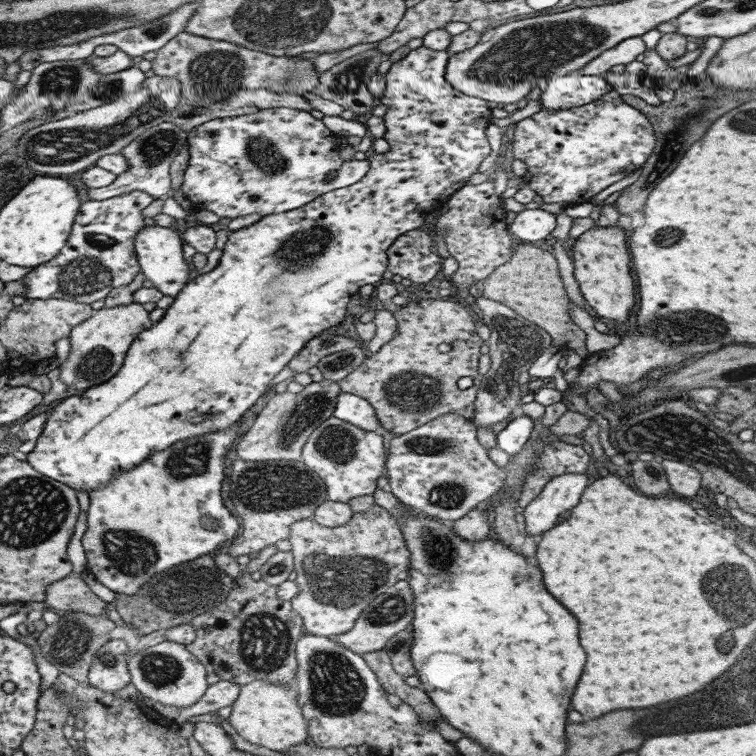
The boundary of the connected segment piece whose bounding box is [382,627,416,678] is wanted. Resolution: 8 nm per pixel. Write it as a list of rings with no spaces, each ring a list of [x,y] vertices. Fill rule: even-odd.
[[[407,627],[391,636],[382,648],[390,658],[393,670],[403,678],[416,674],[409,658],[411,644],[413,644],[413,633],[411,628]]]

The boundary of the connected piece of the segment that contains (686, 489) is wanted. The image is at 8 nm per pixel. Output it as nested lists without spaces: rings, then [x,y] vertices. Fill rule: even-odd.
[[[662,460],[660,465],[666,474],[666,482],[672,492],[690,497],[697,494],[701,487],[700,474],[687,464],[673,460]]]

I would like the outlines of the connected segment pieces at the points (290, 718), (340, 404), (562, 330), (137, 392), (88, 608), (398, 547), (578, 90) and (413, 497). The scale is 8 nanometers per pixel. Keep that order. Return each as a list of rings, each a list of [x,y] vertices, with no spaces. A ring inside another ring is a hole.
[[[295,676],[291,685],[270,684],[269,681],[252,680],[240,688],[237,699],[230,705],[231,714],[227,721],[237,735],[254,745],[264,746],[280,752],[309,740],[308,721],[304,718],[294,689]]]
[[[340,392],[335,400],[333,417],[361,427],[364,431],[375,431],[380,428],[372,406],[360,396]]]
[[[516,242],[512,250],[509,260],[483,280],[482,296],[505,304],[515,314],[542,328],[550,336],[551,346],[565,351],[573,350],[580,358],[587,356],[585,333],[572,322],[568,314],[569,298],[565,294],[553,253],[524,242]]]
[[[421,45],[410,50],[405,57],[397,62],[391,63],[384,75],[386,83],[383,94],[378,98],[378,102],[387,108],[382,116],[385,125],[382,138],[389,145],[387,152],[379,154],[373,152],[368,160],[369,170],[356,183],[326,192],[300,208],[280,214],[266,215],[250,226],[229,233],[215,268],[206,274],[193,278],[183,286],[173,302],[165,309],[163,316],[136,336],[129,346],[119,370],[109,380],[78,393],[65,395],[64,400],[51,409],[34,447],[26,453],[27,464],[30,464],[31,468],[37,470],[39,474],[65,484],[73,491],[81,490],[89,493],[93,490],[103,489],[110,480],[113,480],[115,474],[127,472],[129,468],[136,467],[137,464],[152,456],[153,452],[161,452],[167,446],[171,446],[179,440],[185,440],[185,438],[193,438],[193,436],[207,432],[217,432],[217,430],[229,428],[255,404],[255,400],[261,394],[271,391],[269,382],[273,380],[273,376],[277,372],[281,372],[285,368],[285,364],[293,356],[296,356],[297,352],[300,352],[309,340],[315,338],[319,332],[334,329],[335,325],[344,319],[345,306],[351,300],[351,296],[357,293],[357,289],[366,284],[374,285],[382,280],[382,274],[385,272],[387,264],[385,252],[395,241],[395,238],[409,230],[425,228],[430,213],[447,204],[449,196],[465,185],[469,176],[477,172],[481,160],[489,154],[489,144],[483,130],[490,122],[490,109],[487,107],[486,101],[461,94],[445,80],[445,65],[449,57],[447,51],[433,51]],[[299,240],[301,240],[301,252],[299,250],[289,252],[289,250],[293,250],[291,246],[299,244]]]
[[[71,573],[45,587],[43,600],[56,611],[79,611],[89,615],[105,615],[106,603],[85,585],[80,575]]]
[[[373,503],[371,508],[363,512],[354,512],[351,515],[351,518],[345,524],[342,524],[338,527],[324,527],[320,524],[317,524],[312,519],[299,519],[298,521],[293,522],[293,526],[289,528],[288,541],[291,545],[291,554],[292,554],[292,564],[293,570],[296,572],[296,578],[294,579],[295,584],[297,585],[297,592],[295,596],[291,598],[290,605],[292,609],[298,613],[302,620],[302,628],[304,633],[319,635],[322,637],[331,637],[333,635],[340,635],[341,633],[349,630],[355,619],[360,615],[360,612],[365,608],[373,598],[383,594],[388,588],[391,588],[397,580],[406,580],[407,579],[407,570],[409,570],[409,551],[405,547],[405,539],[403,539],[403,533],[401,533],[401,527],[397,523],[397,517],[393,517],[391,513],[387,513],[381,505]]]
[[[571,71],[563,76],[553,76],[540,91],[540,108],[545,110],[565,110],[597,100],[611,90],[601,76],[583,76]]]
[[[447,413],[405,434],[395,435],[387,444],[385,456],[389,492],[403,505],[449,522],[480,506],[501,489],[506,474],[504,468],[493,464],[476,434],[471,419]]]

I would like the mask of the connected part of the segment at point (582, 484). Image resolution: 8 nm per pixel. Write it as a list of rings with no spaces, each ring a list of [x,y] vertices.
[[[559,474],[547,480],[545,487],[538,495],[523,507],[522,532],[536,539],[539,534],[547,532],[557,524],[557,518],[561,512],[573,508],[581,496],[581,492],[587,487],[587,478],[583,474]]]

